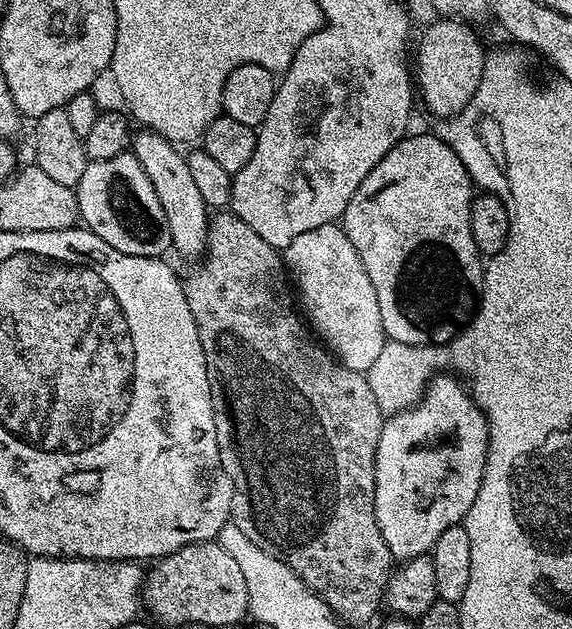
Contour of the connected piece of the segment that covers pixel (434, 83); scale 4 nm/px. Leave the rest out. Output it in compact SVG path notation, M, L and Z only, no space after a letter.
M435 18L435 23L422 35L418 43L416 63L416 91L426 102L428 110L446 119L461 113L480 89L480 77L486 68L487 48L482 48L475 31L459 19Z

